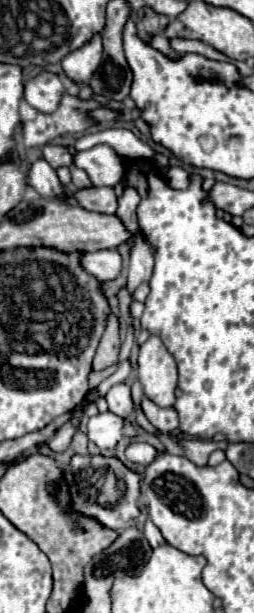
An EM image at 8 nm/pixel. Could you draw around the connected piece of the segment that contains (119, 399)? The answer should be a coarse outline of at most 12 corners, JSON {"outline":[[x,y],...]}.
{"outline":[[115,384],[107,396],[109,412],[127,418],[135,406],[127,384]]}

